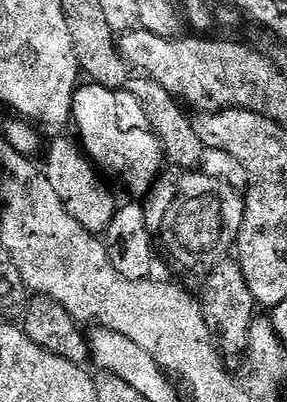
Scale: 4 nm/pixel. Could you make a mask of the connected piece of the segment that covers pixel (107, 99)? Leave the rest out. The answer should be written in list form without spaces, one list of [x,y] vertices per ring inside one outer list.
[[[84,82],[77,87],[72,103],[72,120],[80,133],[78,139],[88,154],[89,160],[96,165],[101,173],[113,176],[122,187],[128,192],[133,192],[133,197],[143,198],[151,190],[152,184],[158,179],[162,169],[166,164],[164,147],[160,145],[160,139],[153,134],[152,129],[143,123],[132,125],[124,124],[124,112],[120,109],[120,100],[115,96],[112,88],[107,88],[101,84]]]

